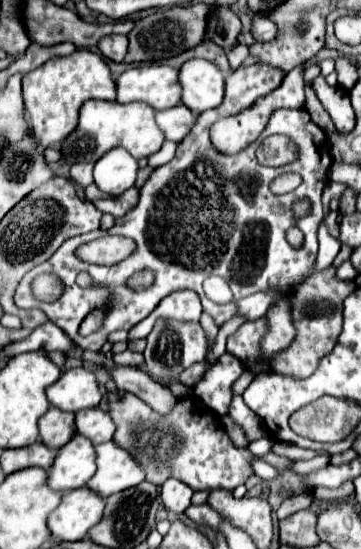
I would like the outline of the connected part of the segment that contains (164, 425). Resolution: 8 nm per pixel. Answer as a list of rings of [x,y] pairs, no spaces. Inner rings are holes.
[[[126,394],[122,400],[110,404],[110,416],[116,424],[114,442],[118,446],[126,448],[140,462],[140,466],[146,470],[146,480],[156,486],[164,484],[168,478],[178,478],[184,484],[188,484],[192,490],[214,490],[214,488],[234,490],[236,486],[244,484],[248,480],[248,476],[252,476],[252,468],[248,462],[250,452],[232,446],[232,440],[228,438],[218,414],[214,410],[206,408],[196,396],[180,398],[170,416],[158,416],[138,396]]]

